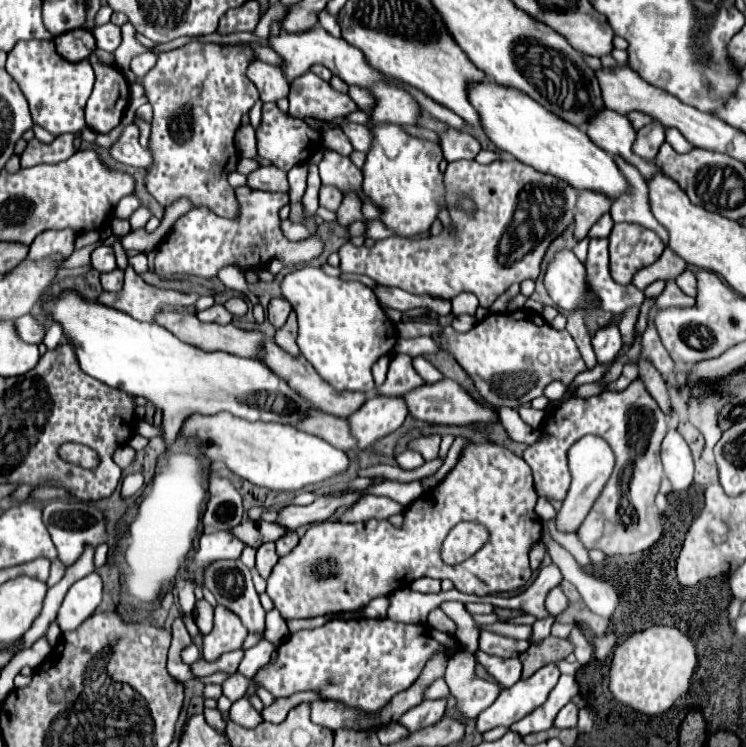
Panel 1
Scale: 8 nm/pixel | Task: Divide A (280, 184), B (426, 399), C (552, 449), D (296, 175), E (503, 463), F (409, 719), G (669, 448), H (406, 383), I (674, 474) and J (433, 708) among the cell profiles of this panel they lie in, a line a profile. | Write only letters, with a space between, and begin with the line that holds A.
A
B
C
D
E
F J
G I
H

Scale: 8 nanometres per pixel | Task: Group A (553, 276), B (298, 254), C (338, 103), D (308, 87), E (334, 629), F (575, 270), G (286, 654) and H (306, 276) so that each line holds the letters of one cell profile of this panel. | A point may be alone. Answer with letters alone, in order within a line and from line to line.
A F
B
C D
E G
H

